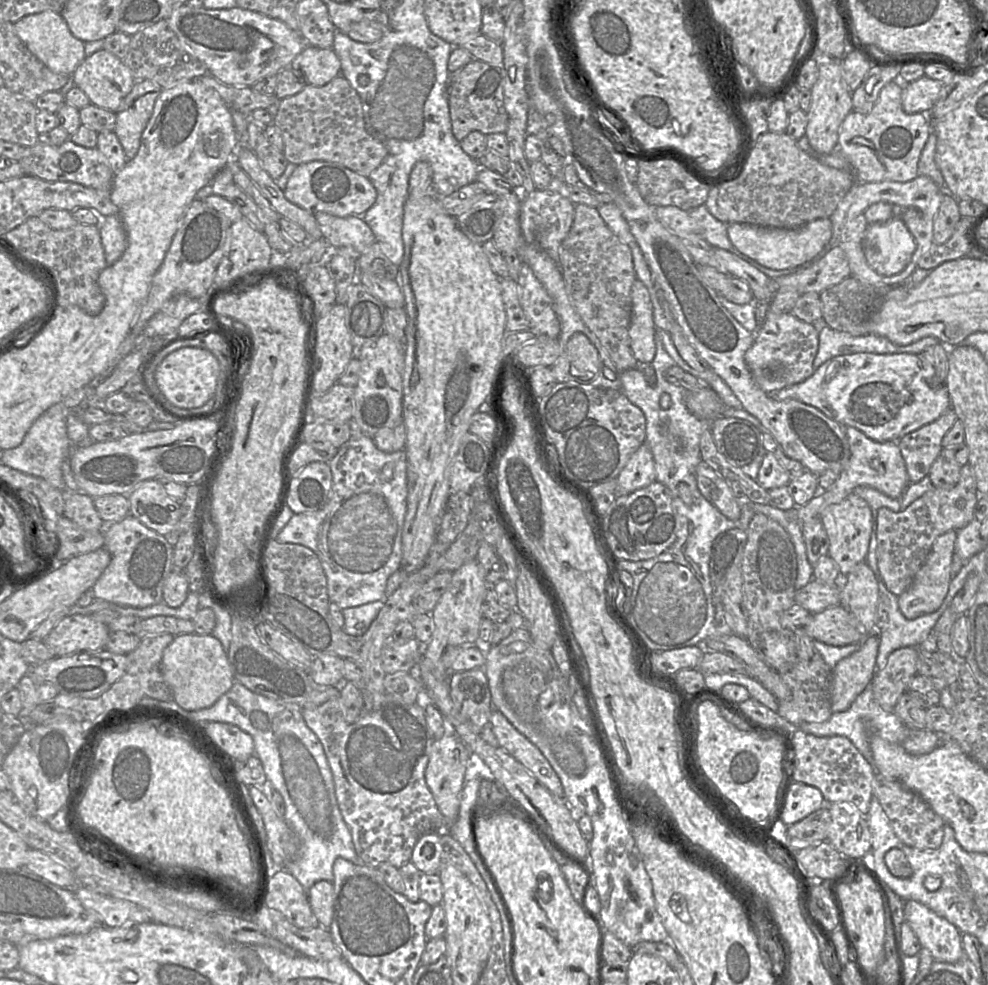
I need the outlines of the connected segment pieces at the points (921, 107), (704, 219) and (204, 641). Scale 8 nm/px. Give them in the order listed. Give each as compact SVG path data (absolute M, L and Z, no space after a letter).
M923 75L902 89L902 108L907 114L928 113L938 100L943 84Z
M704 205L692 209L689 214L701 227L701 234L711 246L734 253L727 223L714 217Z
M181 634L164 649L160 671L173 693L173 700L184 710L196 711L212 706L235 682L232 667L221 642L212 636Z

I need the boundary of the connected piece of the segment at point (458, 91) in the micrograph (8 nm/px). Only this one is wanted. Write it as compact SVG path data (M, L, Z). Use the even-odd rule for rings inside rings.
M473 60L460 71L452 73L448 104L452 133L459 142L474 131L484 135L505 133L509 124L509 115L505 109L501 68Z

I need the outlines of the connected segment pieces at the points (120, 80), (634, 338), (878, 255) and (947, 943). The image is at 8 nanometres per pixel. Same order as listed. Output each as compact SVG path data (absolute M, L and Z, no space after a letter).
M101 49L78 65L71 82L87 95L92 105L116 112L136 80L121 59Z
M640 281L631 287L630 347L638 363L650 363L657 352L653 306L649 289Z
M892 206L892 217L884 222L879 222L879 220L875 223L873 223L870 228L869 228L869 232L868 232L868 239L870 240L870 245L869 243L866 242L865 245L865 255L866 255L866 259L868 264L871 266L871 268L876 271L878 274L884 275L884 276L891 276L891 275L895 275L900 273L903 269L905 269L905 267L908 265L908 263L910 262L912 255L914 253L914 251L916 250L917 244L916 241L914 239L914 237L912 236L912 234L910 233L910 231L908 230L908 228L906 227L905 223L903 222L903 220L899 217L899 216L893 216L893 206Z
M917 901L904 902L904 919L918 938L922 950L930 953L935 962L955 963L963 958L962 933L945 918Z

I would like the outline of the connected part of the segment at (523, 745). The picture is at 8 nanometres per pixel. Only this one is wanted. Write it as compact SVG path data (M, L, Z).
M493 710L488 724L498 747L520 762L551 793L564 797L561 781L547 759L500 711Z

